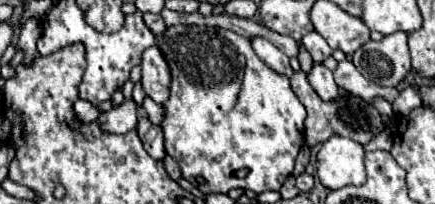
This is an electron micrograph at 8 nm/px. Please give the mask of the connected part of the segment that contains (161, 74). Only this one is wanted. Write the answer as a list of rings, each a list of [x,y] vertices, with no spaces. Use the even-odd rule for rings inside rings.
[[[157,46],[147,48],[143,52],[141,66],[143,66],[141,82],[143,82],[145,94],[155,102],[163,104],[169,98],[169,84],[171,84],[171,72],[169,72],[169,66],[165,64],[163,52]]]

